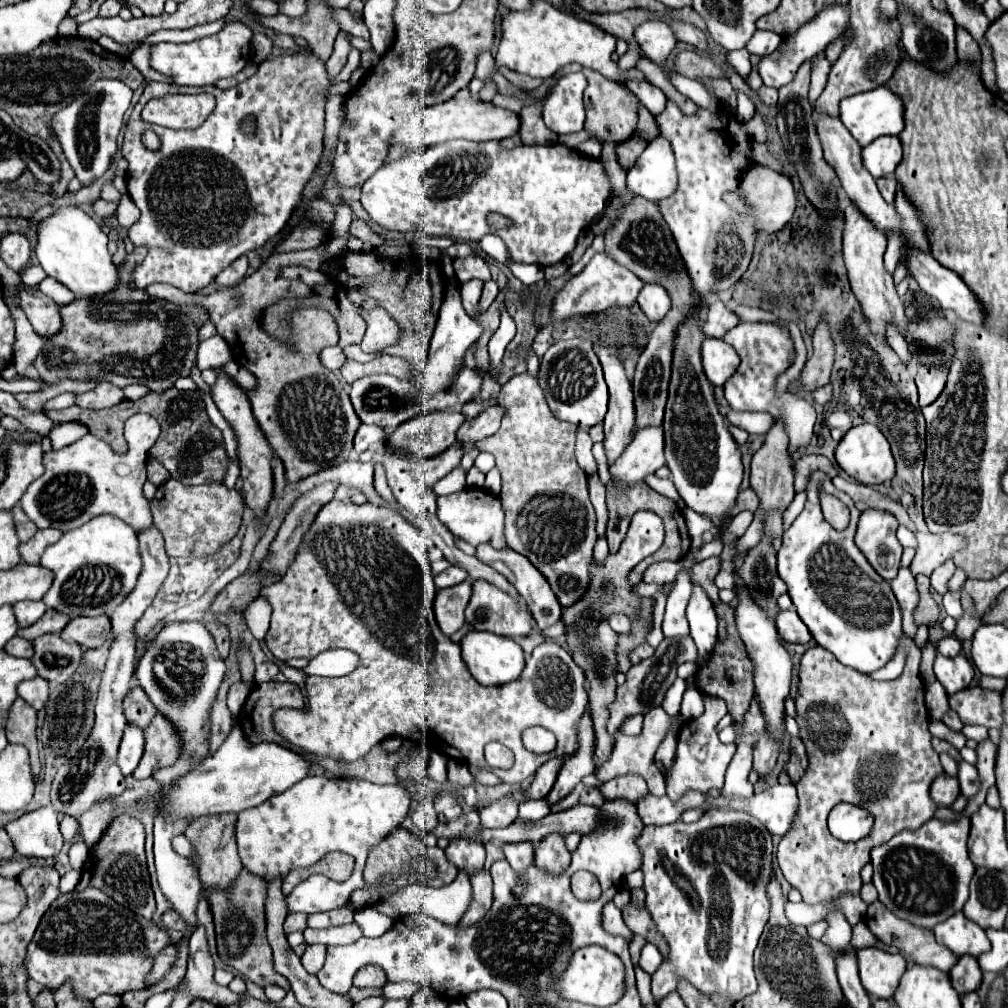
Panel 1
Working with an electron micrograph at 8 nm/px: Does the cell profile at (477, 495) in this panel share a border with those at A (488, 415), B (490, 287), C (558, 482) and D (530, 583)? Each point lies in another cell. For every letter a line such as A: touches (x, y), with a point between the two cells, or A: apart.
A: apart
B: apart
C: touches (504, 518)
D: touches (485, 543)

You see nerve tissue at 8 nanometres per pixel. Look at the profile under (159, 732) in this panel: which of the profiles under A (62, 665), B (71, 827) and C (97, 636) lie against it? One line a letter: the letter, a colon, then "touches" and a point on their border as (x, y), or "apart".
A: apart
B: apart
C: apart

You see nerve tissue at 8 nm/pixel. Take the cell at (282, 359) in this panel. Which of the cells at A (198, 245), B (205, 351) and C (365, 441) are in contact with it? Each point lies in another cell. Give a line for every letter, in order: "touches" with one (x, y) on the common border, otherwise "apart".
A: touches (174, 287)
B: touches (227, 344)
C: touches (353, 439)

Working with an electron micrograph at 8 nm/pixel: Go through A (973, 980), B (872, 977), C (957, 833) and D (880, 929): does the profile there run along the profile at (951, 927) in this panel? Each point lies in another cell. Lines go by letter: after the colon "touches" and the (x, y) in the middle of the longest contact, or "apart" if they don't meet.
A: touches (968, 954)
B: apart
C: touches (946, 918)
D: touches (943, 944)

